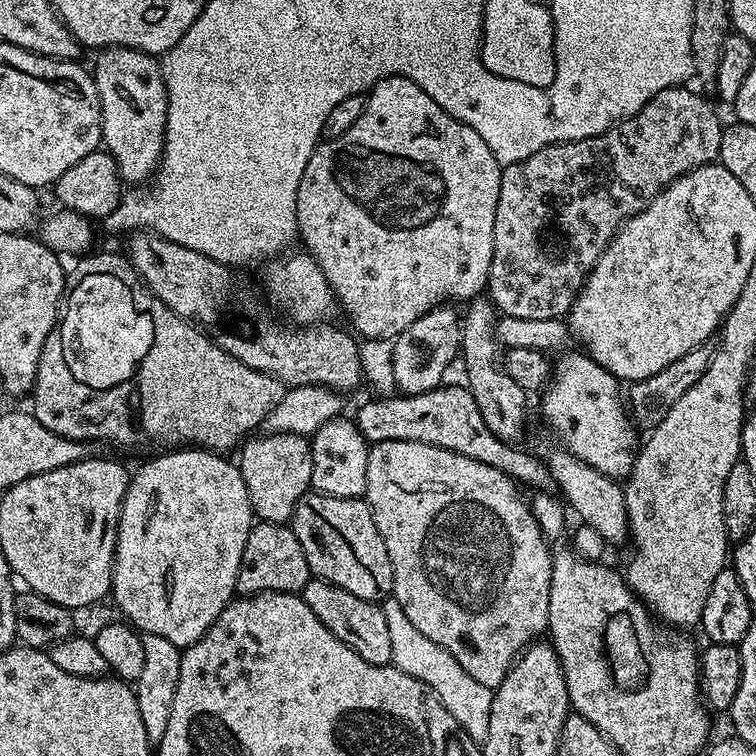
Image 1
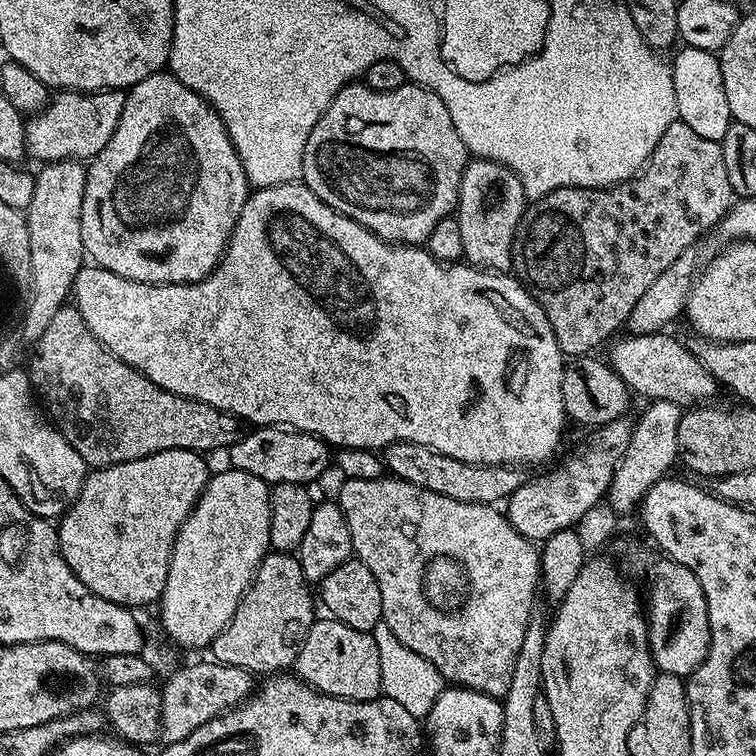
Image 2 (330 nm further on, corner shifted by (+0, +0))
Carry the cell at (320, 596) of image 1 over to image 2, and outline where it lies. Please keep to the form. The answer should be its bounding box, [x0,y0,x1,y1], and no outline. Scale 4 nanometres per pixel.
[295,619,382,700]

